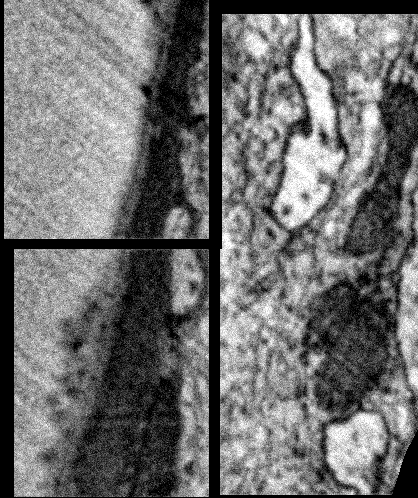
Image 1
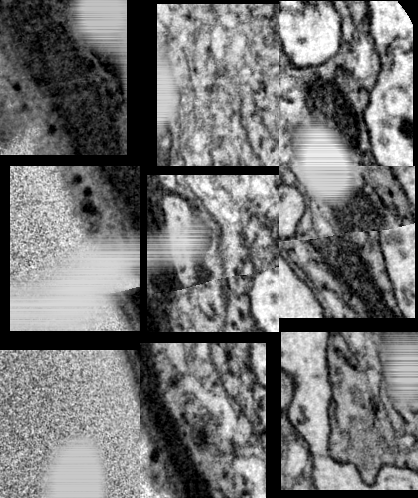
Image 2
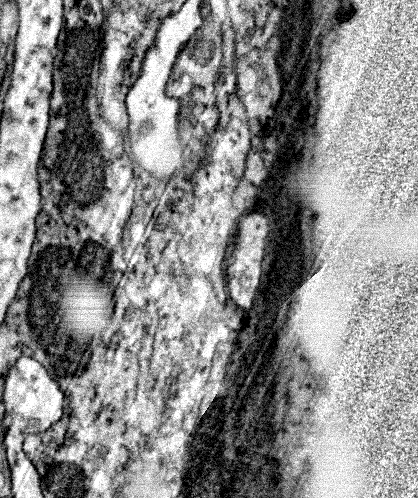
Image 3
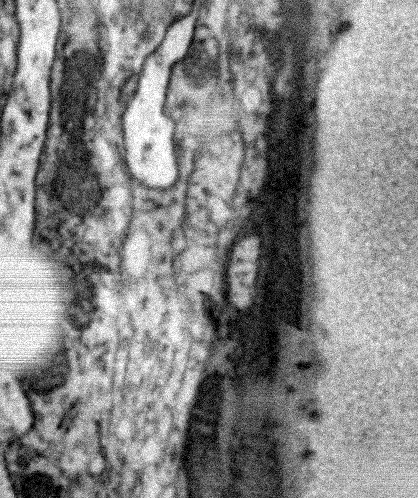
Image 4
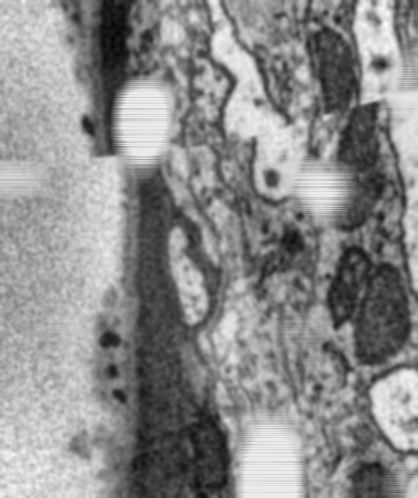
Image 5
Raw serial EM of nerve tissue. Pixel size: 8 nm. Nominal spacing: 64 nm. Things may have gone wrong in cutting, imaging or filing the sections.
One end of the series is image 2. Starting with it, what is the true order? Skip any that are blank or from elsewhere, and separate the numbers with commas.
2, 5, 1, 3, 4

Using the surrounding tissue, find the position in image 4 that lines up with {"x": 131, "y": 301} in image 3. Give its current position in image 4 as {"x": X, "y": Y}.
{"x": 108, "y": 311}

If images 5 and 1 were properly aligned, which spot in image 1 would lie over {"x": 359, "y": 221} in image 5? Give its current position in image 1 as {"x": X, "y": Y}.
{"x": 358, "y": 257}

